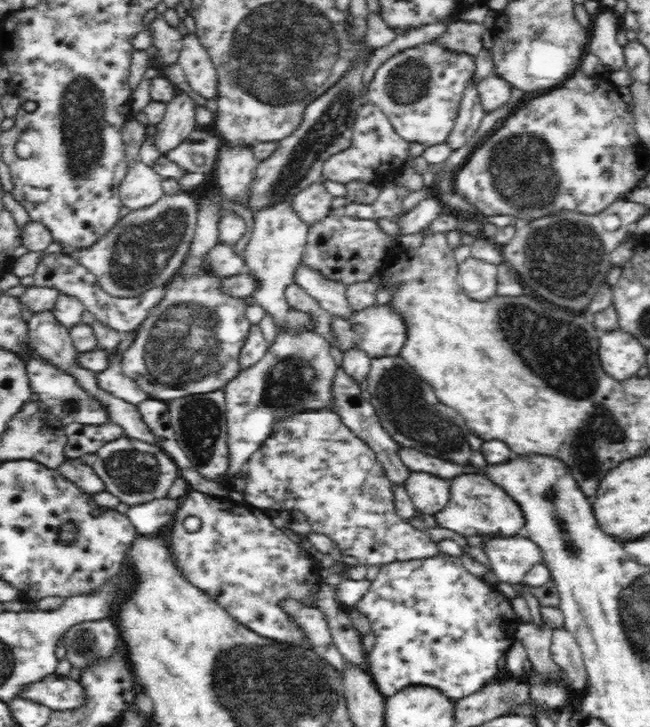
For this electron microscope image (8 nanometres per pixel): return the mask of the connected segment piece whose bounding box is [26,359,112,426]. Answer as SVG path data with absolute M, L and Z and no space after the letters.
M40 359L26 363L26 371L31 391L38 394L40 402L49 406L49 412L56 415L59 425L72 423L98 425L112 422L108 405L100 398L93 396L68 372Z

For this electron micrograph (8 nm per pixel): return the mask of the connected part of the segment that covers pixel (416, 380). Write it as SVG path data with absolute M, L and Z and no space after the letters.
M400 354L370 358L368 378L370 402L376 405L382 425L398 444L418 447L420 451L447 460L458 468L470 464L472 448L468 438L472 432L464 424L460 412L440 402L432 388Z

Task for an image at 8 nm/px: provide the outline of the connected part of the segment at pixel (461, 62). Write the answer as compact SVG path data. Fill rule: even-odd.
M442 35L414 48L394 52L374 72L368 82L367 95L388 115L402 138L424 145L445 142L473 78L475 64L476 55L448 47Z

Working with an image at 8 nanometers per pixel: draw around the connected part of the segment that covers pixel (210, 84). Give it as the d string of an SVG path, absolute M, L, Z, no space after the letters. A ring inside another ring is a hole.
M187 33L182 39L180 64L191 87L204 98L212 100L220 94L219 69L200 41L198 33Z

